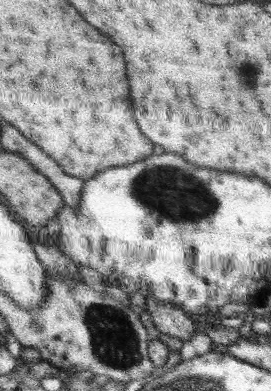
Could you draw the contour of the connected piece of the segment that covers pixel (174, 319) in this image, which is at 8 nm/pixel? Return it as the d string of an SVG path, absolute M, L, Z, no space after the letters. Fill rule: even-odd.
M145 293L146 310L151 313L154 327L161 333L178 337L183 342L196 334L194 322L189 315L176 304L161 302Z

